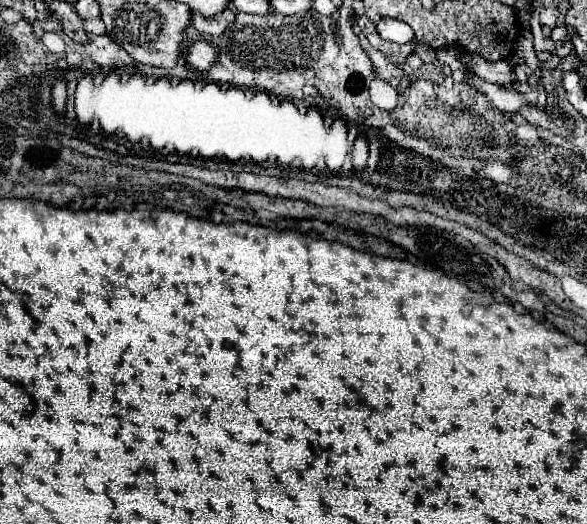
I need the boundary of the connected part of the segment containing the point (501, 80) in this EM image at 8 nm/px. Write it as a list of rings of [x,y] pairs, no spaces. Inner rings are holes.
[[[463,54],[463,60],[467,64],[467,68],[471,68],[471,72],[479,78],[485,78],[491,84],[497,86],[511,86],[513,82],[517,82],[517,76],[513,72],[513,66],[507,60],[499,60],[499,62],[487,62],[477,54]]]

